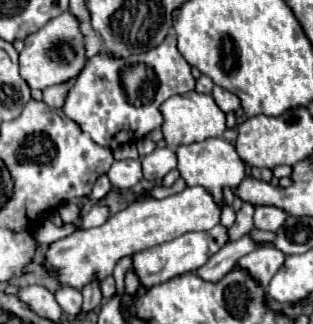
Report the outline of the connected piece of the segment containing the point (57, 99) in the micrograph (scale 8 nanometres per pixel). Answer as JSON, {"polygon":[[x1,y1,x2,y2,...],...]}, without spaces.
{"polygon":[[76,77,64,81,64,83,58,83,58,85,52,85,52,87,46,87,42,93,44,93,44,101,50,105,50,107,62,107,64,105,64,99,66,99,66,93,70,91,70,87,74,85]]}

